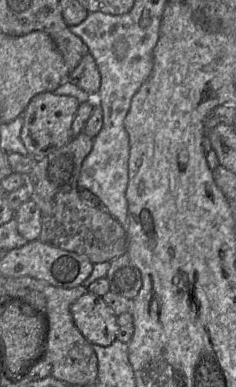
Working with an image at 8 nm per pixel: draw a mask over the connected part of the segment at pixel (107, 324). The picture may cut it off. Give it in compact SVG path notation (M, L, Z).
M86 293L70 311L75 327L91 345L108 347L117 339L117 317L102 297Z

